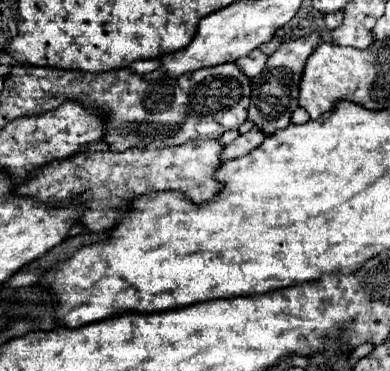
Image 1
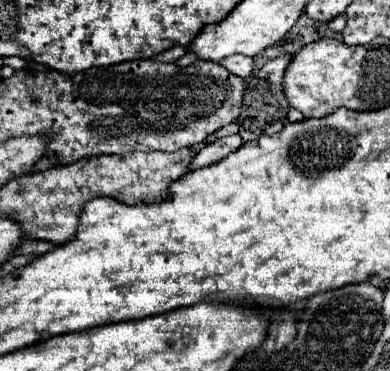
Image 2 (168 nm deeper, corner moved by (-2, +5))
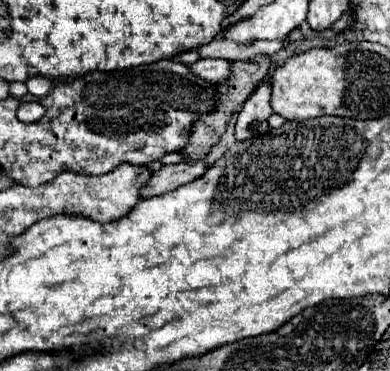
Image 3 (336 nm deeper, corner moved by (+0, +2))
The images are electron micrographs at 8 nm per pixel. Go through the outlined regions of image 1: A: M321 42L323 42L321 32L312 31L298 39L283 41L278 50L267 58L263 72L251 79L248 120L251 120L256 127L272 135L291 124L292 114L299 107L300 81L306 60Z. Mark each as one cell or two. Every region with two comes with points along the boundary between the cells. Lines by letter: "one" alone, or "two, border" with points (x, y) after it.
A: one

